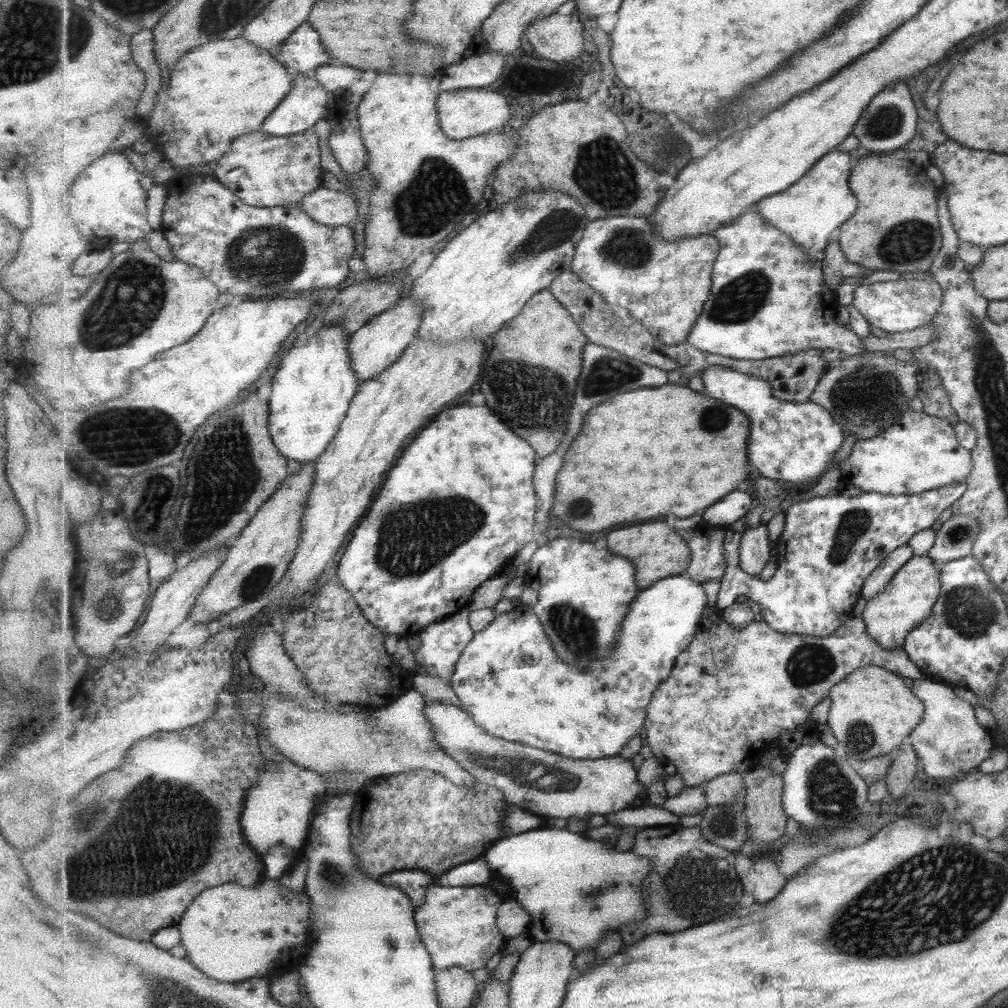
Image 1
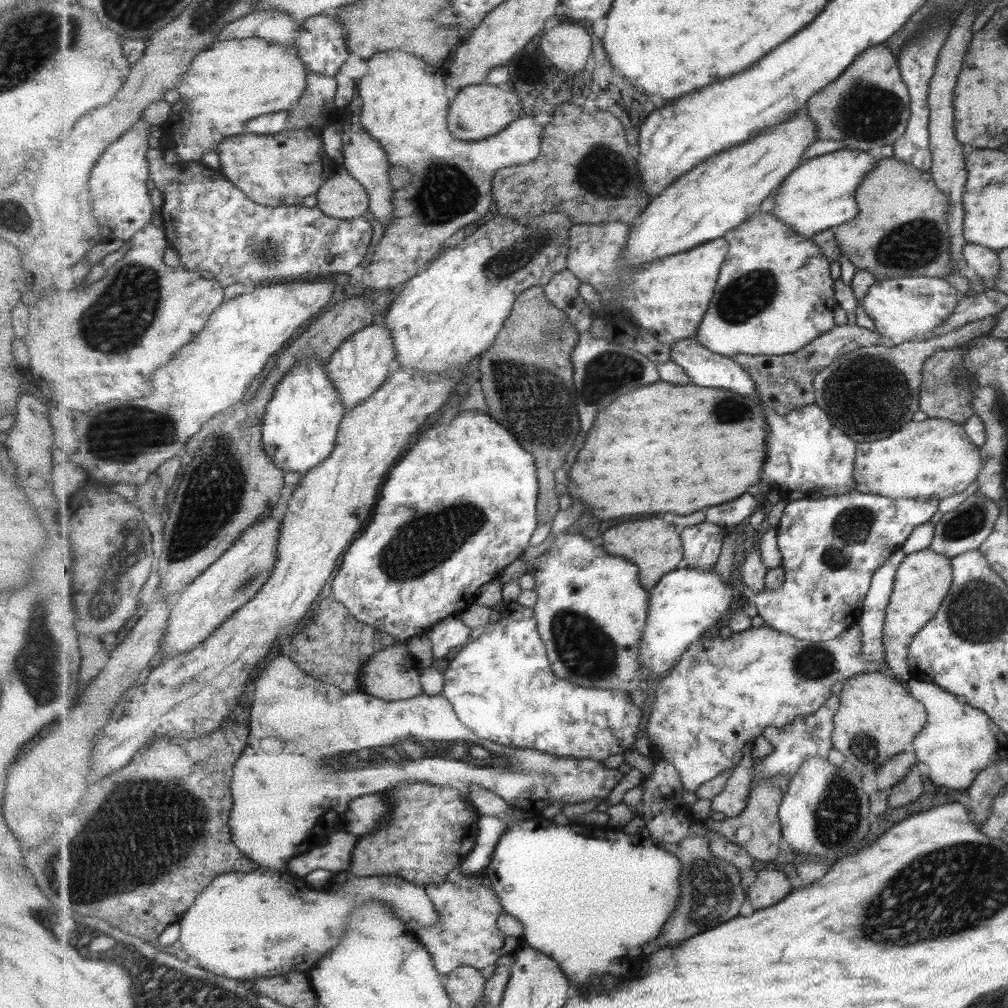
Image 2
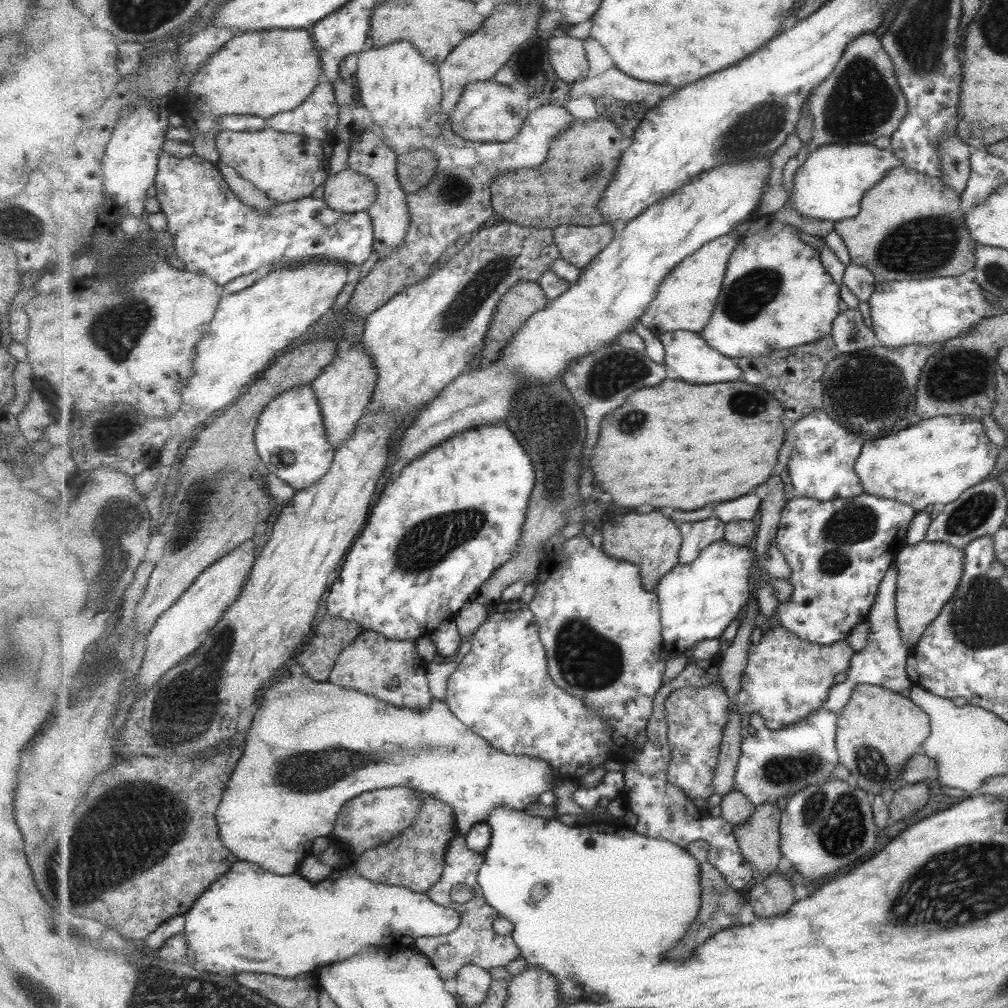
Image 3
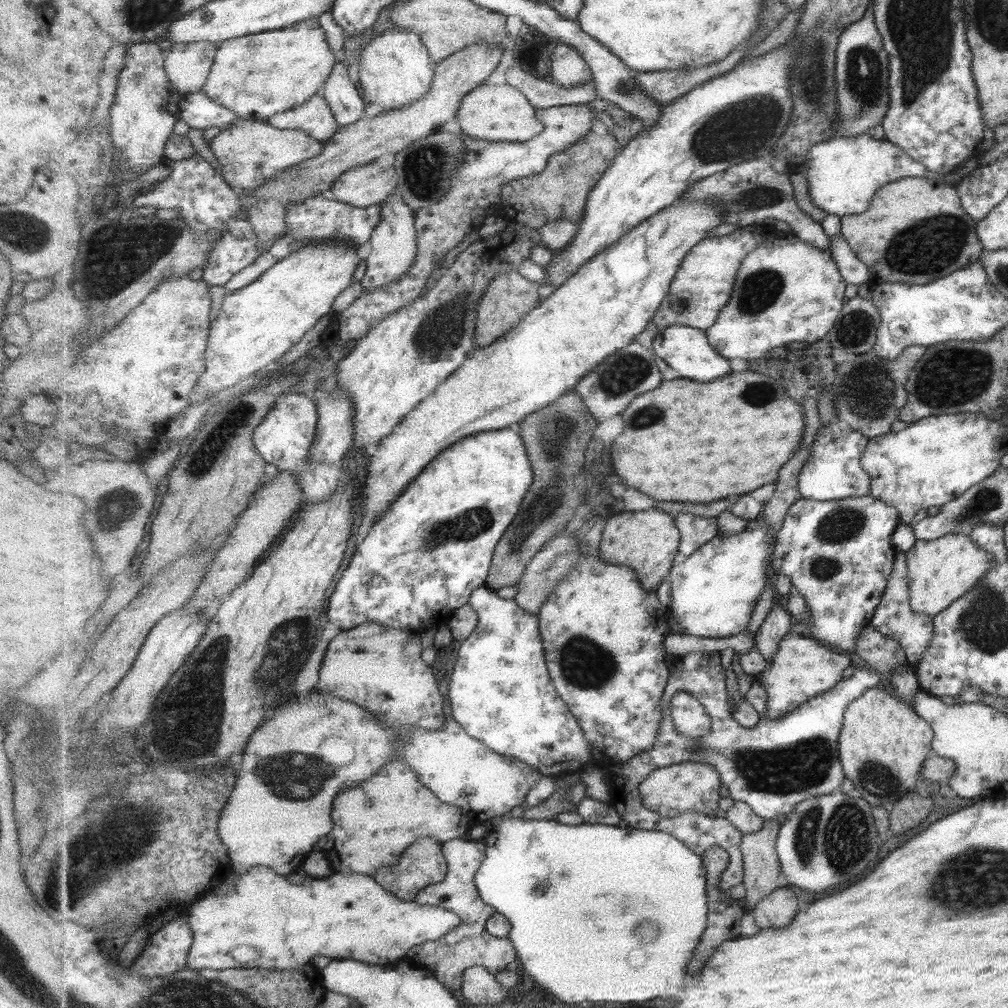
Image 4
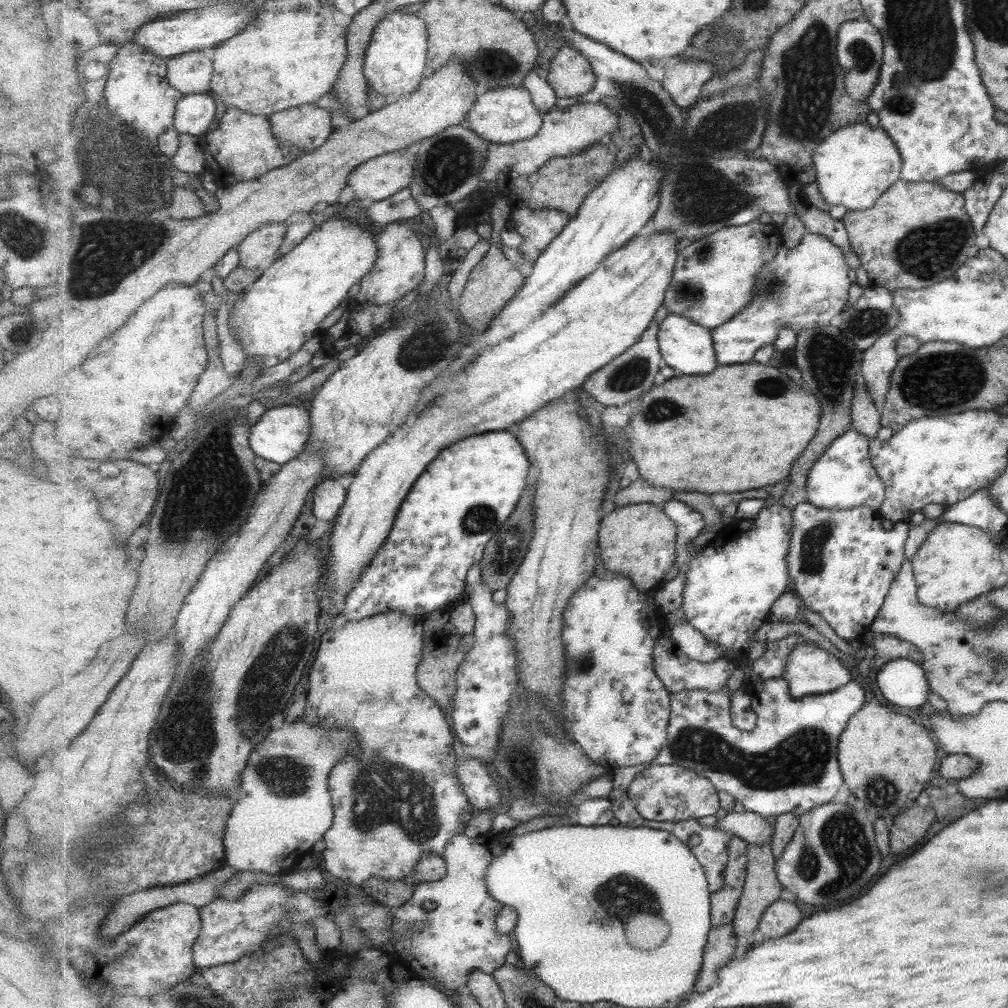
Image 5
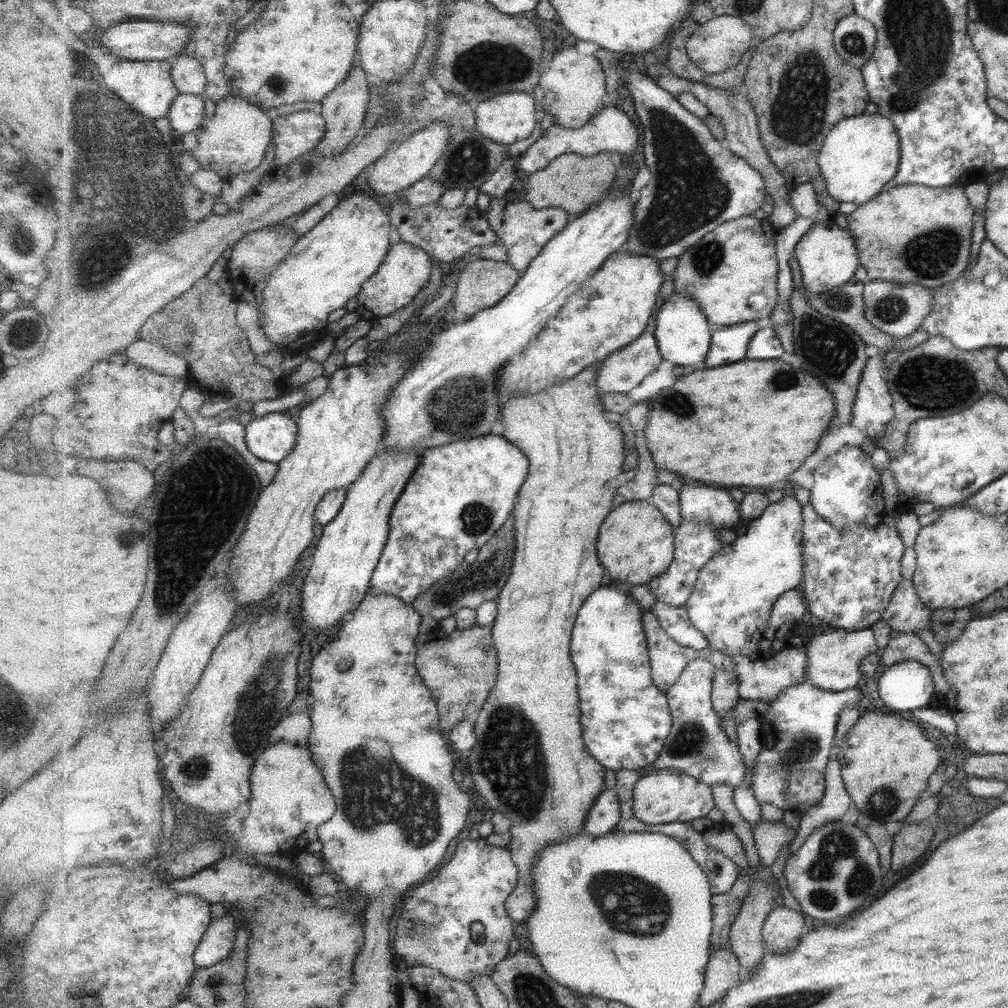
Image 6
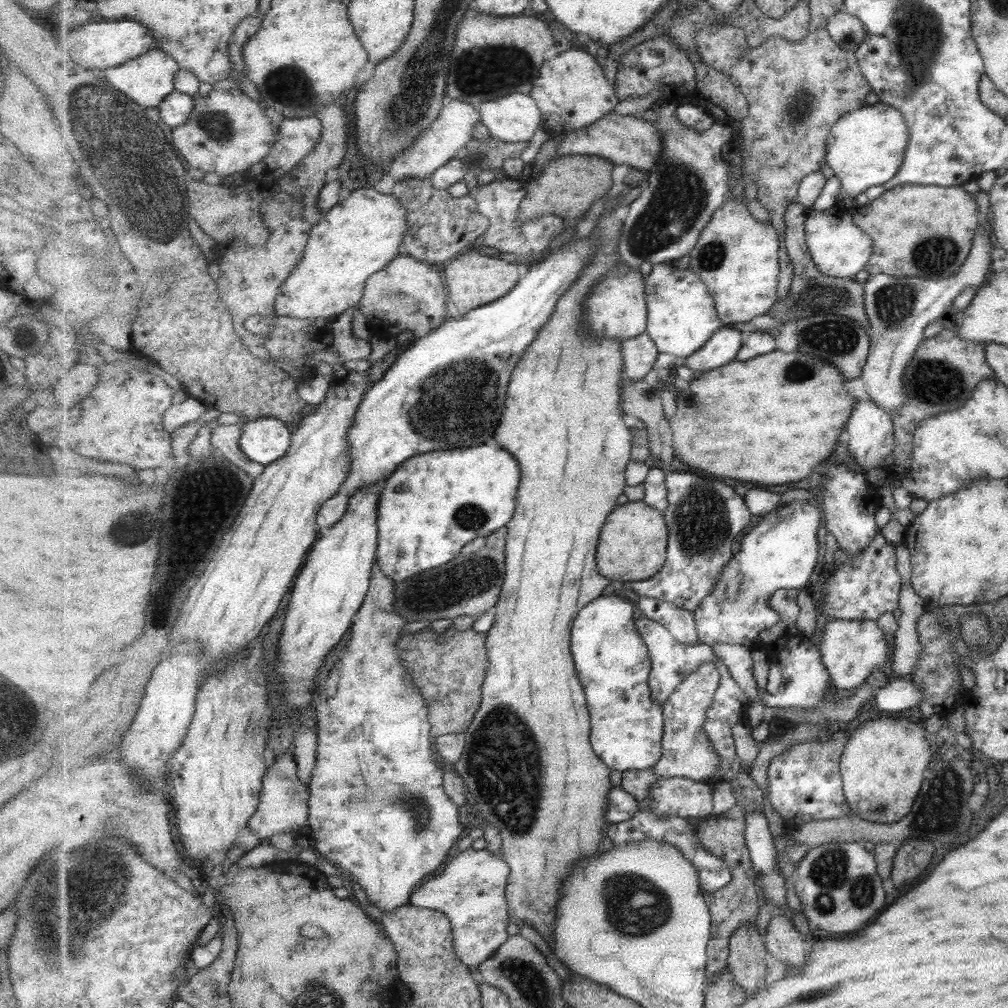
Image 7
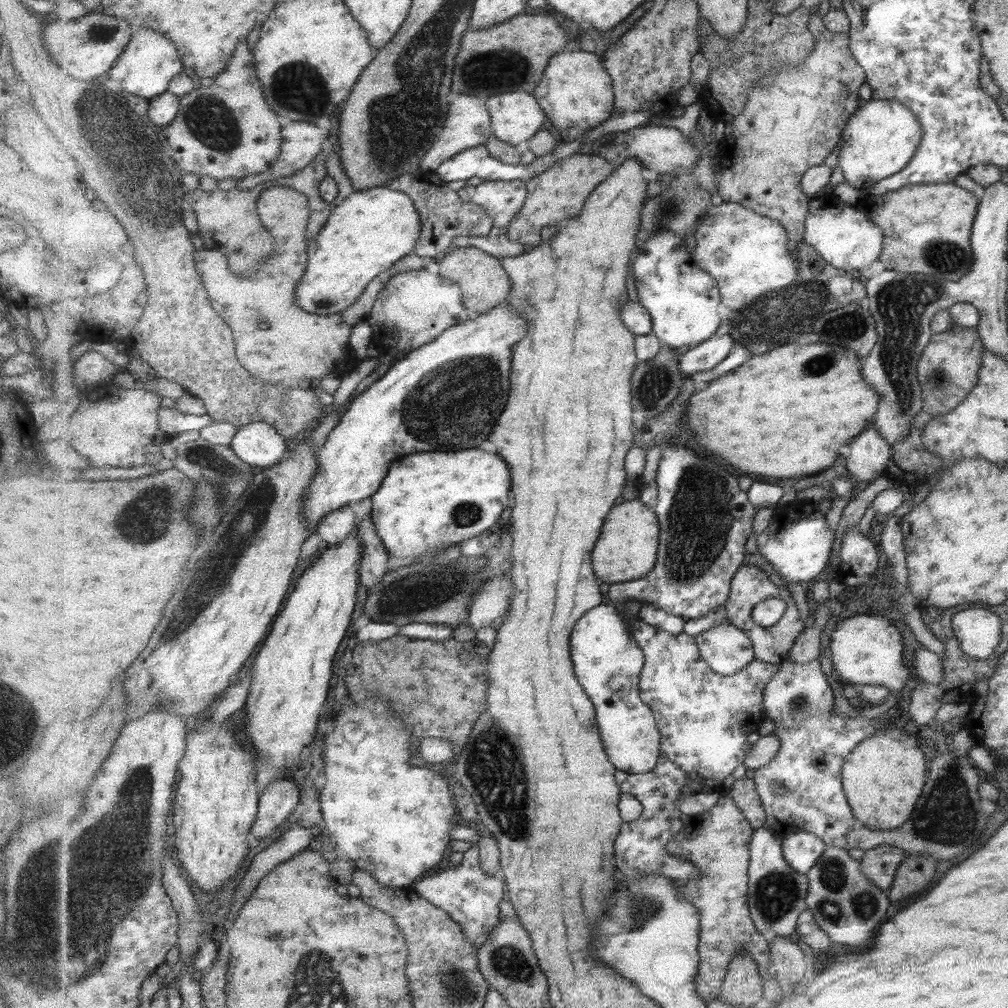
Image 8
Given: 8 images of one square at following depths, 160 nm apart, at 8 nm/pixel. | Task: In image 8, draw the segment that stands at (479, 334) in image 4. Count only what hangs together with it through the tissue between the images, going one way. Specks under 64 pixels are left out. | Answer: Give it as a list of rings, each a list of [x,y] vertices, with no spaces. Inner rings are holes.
[[[479,247],[448,251],[439,261],[439,274],[462,286],[464,303],[472,313],[485,314],[511,298],[512,280],[502,261]]]

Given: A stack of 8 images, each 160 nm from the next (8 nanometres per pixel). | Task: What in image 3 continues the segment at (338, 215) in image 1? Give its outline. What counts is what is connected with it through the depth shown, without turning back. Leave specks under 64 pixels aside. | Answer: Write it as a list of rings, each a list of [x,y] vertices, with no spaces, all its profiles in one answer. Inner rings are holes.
[[[345,168],[338,174],[329,176],[324,184],[323,197],[326,204],[337,212],[355,213],[369,211],[378,200],[378,191],[378,184],[371,177]]]

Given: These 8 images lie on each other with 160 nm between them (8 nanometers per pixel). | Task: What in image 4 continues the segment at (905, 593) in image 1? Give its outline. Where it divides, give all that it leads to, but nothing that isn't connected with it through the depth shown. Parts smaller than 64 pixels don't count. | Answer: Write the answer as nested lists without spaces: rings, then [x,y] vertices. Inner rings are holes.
[[[945,534],[945,536],[936,538],[935,540],[914,540],[913,546],[907,550],[906,566],[907,566],[907,584],[909,585],[909,604],[911,612],[915,614],[925,614],[932,618],[946,611],[951,603],[962,598],[966,592],[971,591],[973,585],[983,578],[983,575],[993,567],[993,558],[991,554],[983,552],[979,549],[974,541],[966,534]]]

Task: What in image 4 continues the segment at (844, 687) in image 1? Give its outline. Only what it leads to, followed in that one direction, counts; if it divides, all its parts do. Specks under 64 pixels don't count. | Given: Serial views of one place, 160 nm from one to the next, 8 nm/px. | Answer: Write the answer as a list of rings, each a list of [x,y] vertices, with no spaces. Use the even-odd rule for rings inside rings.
[[[875,687],[854,700],[844,717],[844,727],[840,736],[840,759],[846,777],[853,782],[860,796],[863,797],[865,792],[887,802],[898,802],[903,795],[913,792],[919,770],[922,770],[925,764],[925,754],[929,752],[929,742],[932,742],[932,728],[914,711],[910,703],[893,697],[886,689]]]

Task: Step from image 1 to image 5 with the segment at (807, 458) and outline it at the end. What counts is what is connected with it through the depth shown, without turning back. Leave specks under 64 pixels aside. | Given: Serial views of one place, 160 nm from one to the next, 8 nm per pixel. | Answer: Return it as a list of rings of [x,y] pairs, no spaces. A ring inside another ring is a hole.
[[[669,313],[660,324],[660,349],[665,363],[675,370],[677,375],[706,375],[711,374],[720,366],[715,351],[715,340],[712,329],[696,323],[689,317],[679,313]],[[847,431],[825,451],[809,475],[809,502],[819,508],[849,510],[859,506],[878,510],[885,488],[870,460],[869,440],[863,433]]]

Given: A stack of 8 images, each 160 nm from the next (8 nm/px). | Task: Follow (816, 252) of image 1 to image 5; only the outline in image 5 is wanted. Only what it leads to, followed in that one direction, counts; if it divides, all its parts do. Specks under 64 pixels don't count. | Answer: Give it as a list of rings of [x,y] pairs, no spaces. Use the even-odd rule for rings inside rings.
[[[865,122],[844,127],[815,149],[817,182],[829,205],[841,205],[847,211],[865,211],[874,207],[878,196],[899,179],[902,155],[890,136],[878,126],[871,127]]]

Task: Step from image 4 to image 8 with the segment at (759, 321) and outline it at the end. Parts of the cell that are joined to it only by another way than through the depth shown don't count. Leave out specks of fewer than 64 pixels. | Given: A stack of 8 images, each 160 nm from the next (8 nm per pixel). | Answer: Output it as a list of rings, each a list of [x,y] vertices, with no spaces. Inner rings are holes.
[[[823,192],[811,199],[804,242],[814,246],[827,262],[841,270],[863,270],[881,254],[884,232],[855,206],[841,202],[832,192]],[[715,334],[703,344],[690,348],[686,353],[681,353],[681,366],[687,374],[697,374],[713,370],[721,364],[733,350],[735,340],[725,334]]]

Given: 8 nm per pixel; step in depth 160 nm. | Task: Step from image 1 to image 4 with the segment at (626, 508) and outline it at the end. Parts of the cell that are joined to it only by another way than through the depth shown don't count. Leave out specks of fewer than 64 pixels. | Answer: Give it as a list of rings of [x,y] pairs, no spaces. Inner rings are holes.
[[[749,368],[746,371],[731,371],[729,374],[711,382],[693,382],[693,380],[681,376],[672,380],[665,380],[662,382],[661,388],[639,396],[639,400],[635,400],[631,404],[631,408],[627,408],[623,414],[625,422],[627,422],[627,428],[613,446],[613,460],[615,460],[617,474],[623,478],[623,482],[627,486],[639,488],[645,494],[653,496],[655,500],[677,500],[677,502],[683,502],[685,498],[689,502],[715,502],[715,500],[721,500],[721,498],[727,498],[727,496],[733,496],[733,494],[753,492],[757,488],[763,488],[765,484],[775,484],[777,478],[779,478],[781,468],[800,449],[801,440],[803,440],[805,430],[807,430],[807,420],[805,420],[805,410],[803,410],[802,404],[795,397],[789,396],[787,389],[778,380]]]

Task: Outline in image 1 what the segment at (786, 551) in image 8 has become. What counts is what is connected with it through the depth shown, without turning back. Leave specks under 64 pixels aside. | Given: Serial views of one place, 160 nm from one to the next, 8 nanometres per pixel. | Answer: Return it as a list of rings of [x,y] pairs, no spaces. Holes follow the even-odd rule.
[[[684,575],[671,576],[659,580],[659,582],[649,589],[641,590],[639,596],[631,605],[631,609],[629,609],[629,615],[627,615],[627,619],[625,619],[625,623],[623,623],[622,634],[619,635],[618,643],[611,653],[609,660],[605,660],[605,662],[601,662],[601,664],[593,664],[593,668],[588,668],[585,674],[583,674],[583,672],[577,672],[576,668],[558,659],[557,653],[554,651],[554,644],[550,641],[550,637],[547,636],[543,622],[537,617],[533,606],[521,606],[521,608],[515,610],[513,614],[511,614],[511,612],[498,614],[496,620],[487,628],[474,634],[473,640],[468,644],[468,647],[463,651],[463,654],[455,665],[455,670],[451,677],[451,682],[453,682],[452,688],[455,694],[460,698],[460,707],[471,715],[471,718],[475,721],[475,724],[479,725],[479,728],[482,728],[491,736],[548,750],[555,754],[577,760],[606,759],[620,755],[621,751],[629,744],[631,739],[636,739],[644,734],[644,726],[648,717],[648,706],[651,704],[659,686],[662,686],[663,682],[665,682],[667,678],[670,678],[678,662],[678,656],[681,655],[682,652],[685,652],[686,648],[695,640],[699,625],[701,625],[707,613],[707,602],[710,602],[710,600],[708,599],[703,584],[697,582],[697,580],[693,580],[691,577],[685,577]]]

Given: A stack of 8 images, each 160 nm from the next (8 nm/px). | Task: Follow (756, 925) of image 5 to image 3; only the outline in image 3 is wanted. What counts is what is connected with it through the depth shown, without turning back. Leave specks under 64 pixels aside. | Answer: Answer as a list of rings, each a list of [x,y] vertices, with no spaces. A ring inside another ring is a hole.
[[[768,802],[768,804],[756,807],[755,814],[747,823],[733,826],[738,846],[741,847],[744,857],[753,863],[757,878],[768,878],[777,873],[782,856],[782,848],[780,847],[782,816],[783,813],[775,802]]]

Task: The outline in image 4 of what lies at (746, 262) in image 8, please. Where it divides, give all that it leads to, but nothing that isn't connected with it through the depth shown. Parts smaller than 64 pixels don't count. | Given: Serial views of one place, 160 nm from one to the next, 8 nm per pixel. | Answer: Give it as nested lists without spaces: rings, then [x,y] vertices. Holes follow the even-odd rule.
[[[749,225],[728,235],[707,237],[688,252],[674,278],[669,294],[659,307],[653,322],[659,329],[672,324],[691,325],[707,331],[718,322],[722,310],[734,295],[738,272],[744,260],[771,236],[780,235],[772,226]]]

